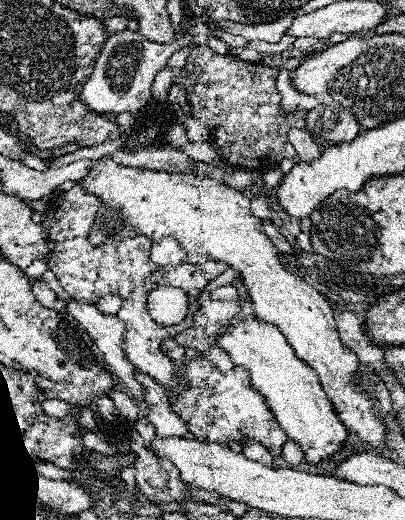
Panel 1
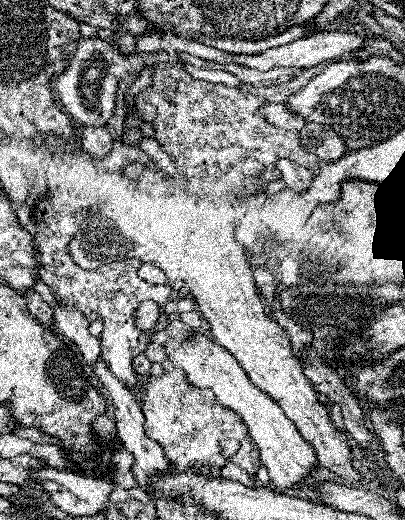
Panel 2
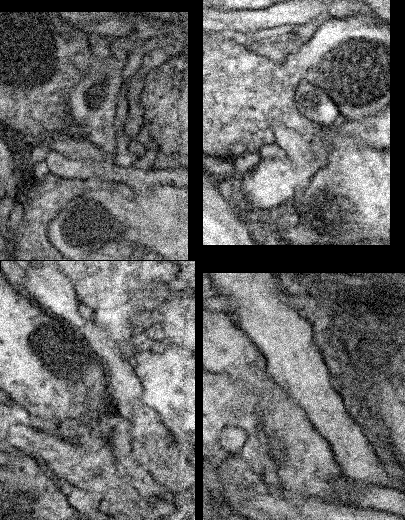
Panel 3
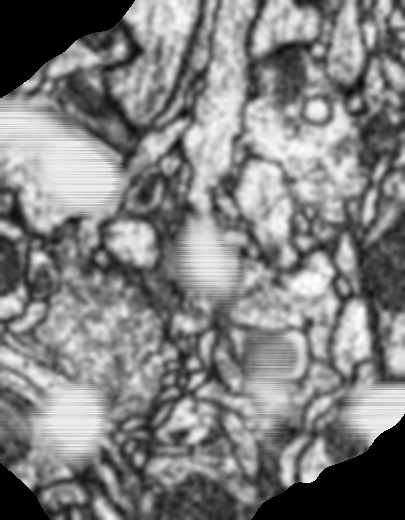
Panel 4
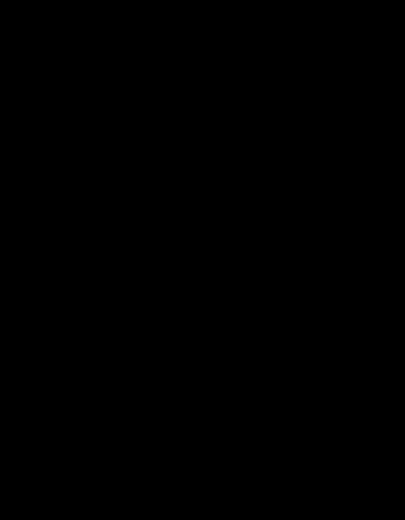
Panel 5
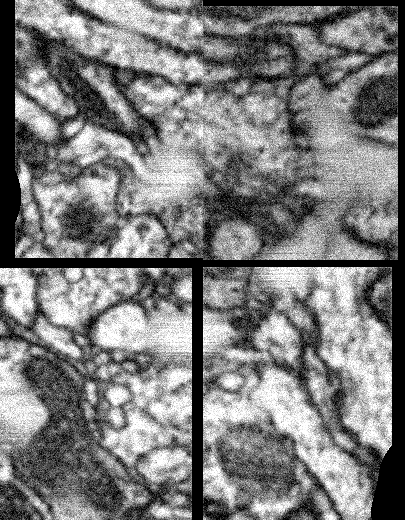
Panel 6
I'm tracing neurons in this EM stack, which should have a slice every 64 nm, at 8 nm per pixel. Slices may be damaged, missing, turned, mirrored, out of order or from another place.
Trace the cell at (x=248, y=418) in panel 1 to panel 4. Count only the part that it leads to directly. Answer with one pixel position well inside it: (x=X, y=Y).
(x=322, y=162)

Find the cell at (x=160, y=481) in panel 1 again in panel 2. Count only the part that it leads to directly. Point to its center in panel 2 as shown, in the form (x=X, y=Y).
(x=131, y=514)

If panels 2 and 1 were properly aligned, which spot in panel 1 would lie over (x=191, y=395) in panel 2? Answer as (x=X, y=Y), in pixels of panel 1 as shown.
(x=222, y=374)

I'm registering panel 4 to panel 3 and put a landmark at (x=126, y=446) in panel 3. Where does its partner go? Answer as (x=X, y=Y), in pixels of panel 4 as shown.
(x=398, y=163)

